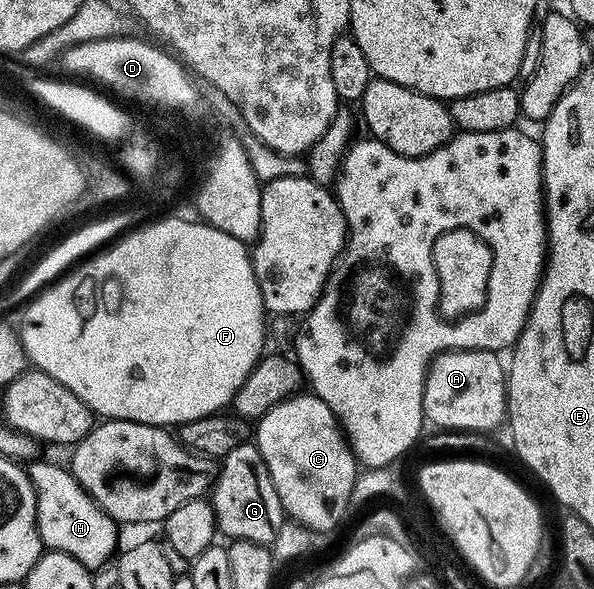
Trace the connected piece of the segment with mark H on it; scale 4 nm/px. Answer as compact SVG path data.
M37 458L27 465L26 471L36 491L36 529L40 543L53 552L65 552L89 570L97 570L116 552L118 524L96 504L67 467L59 468L45 458Z

